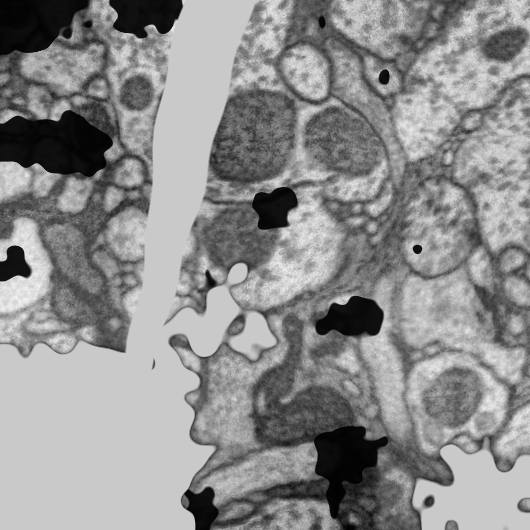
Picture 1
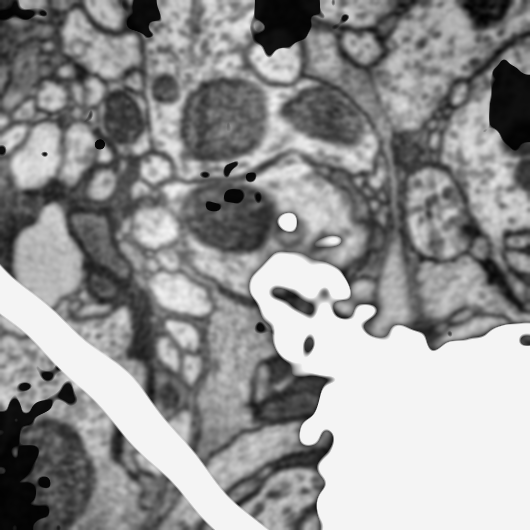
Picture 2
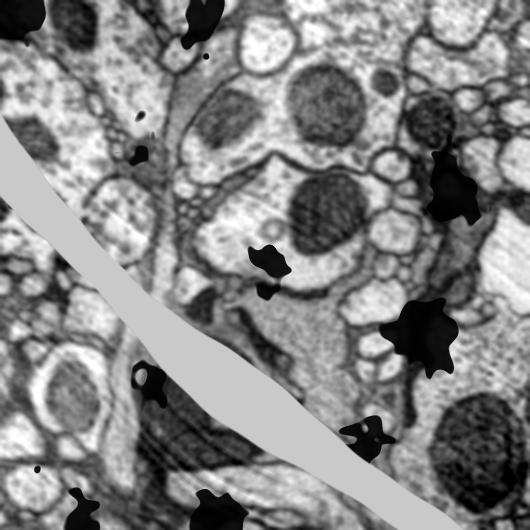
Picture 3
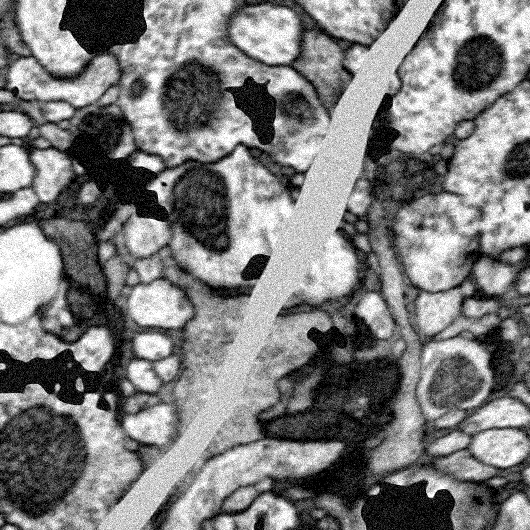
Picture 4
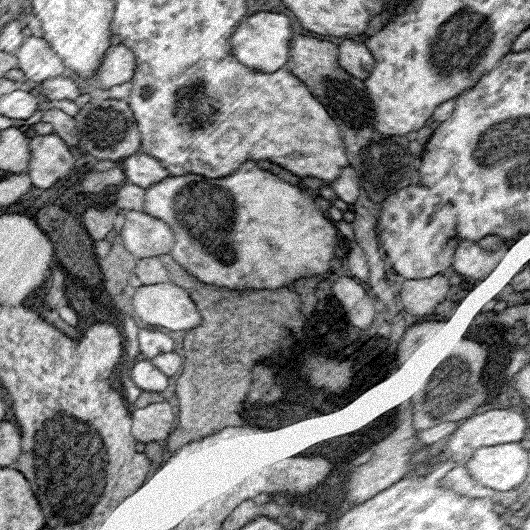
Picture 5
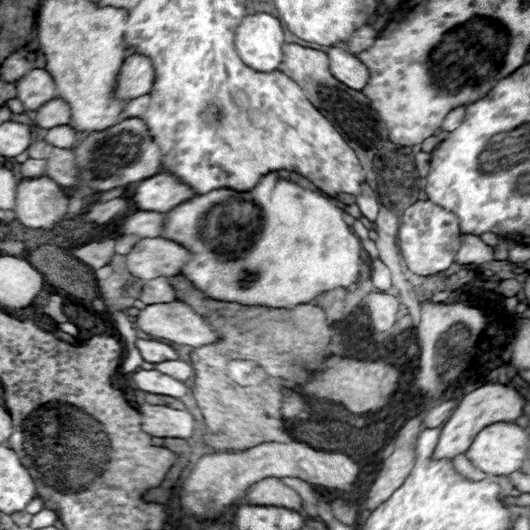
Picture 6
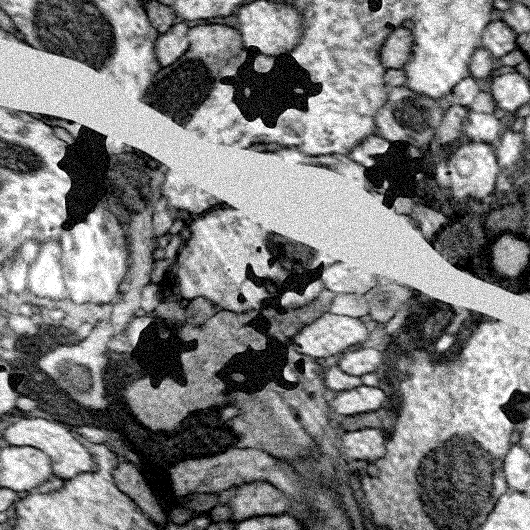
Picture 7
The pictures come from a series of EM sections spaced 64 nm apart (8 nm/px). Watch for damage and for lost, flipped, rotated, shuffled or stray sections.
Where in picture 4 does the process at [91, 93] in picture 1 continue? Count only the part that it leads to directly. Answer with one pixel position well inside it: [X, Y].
[111, 97]

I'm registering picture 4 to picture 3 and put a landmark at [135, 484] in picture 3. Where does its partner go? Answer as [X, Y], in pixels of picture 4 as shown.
[372, 451]

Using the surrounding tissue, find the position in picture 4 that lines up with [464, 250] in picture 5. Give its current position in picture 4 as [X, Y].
[485, 256]

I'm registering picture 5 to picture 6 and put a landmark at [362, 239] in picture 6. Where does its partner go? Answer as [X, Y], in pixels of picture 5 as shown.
[338, 225]

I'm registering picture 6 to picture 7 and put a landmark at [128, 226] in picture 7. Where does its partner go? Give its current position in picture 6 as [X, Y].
[400, 215]

